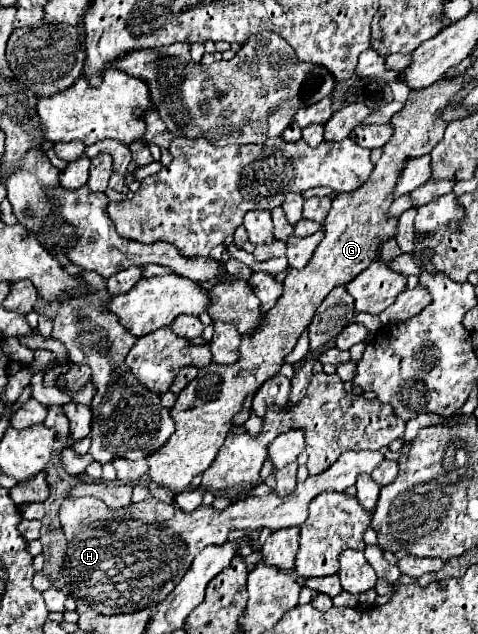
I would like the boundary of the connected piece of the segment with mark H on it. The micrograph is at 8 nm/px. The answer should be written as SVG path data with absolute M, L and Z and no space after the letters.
M373 450L345 452L323 474L299 482L289 496L281 498L275 492L265 498L247 496L221 512L213 506L181 512L181 508L167 506L155 498L121 510L109 510L101 500L91 496L65 498L59 508L61 528L67 538L65 554L61 554L61 564L57 564L61 572L47 570L47 578L53 588L77 600L77 612L95 610L103 614L127 614L153 608L179 584L193 558L209 544L223 544L229 530L281 530L301 526L307 518L307 506L317 494L325 490L343 492L355 484L359 474L371 474L383 460L385 456Z

